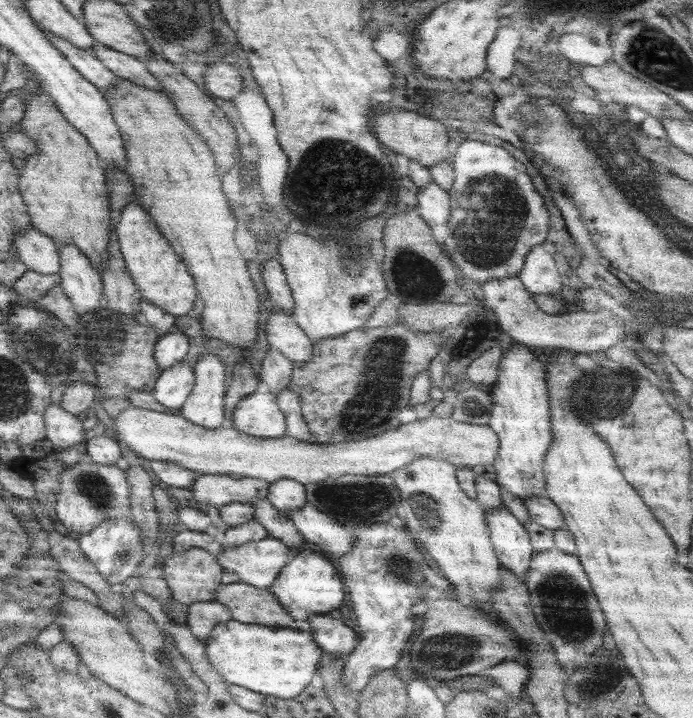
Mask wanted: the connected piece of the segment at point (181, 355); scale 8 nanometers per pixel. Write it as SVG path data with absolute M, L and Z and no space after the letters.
M169 332L167 336L159 338L153 348L153 362L157 364L157 370L163 372L167 368L177 366L187 358L189 344L187 338L179 332Z

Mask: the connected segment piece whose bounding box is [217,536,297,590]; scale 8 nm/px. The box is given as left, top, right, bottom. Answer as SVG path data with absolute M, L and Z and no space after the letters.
M267 536L259 542L247 542L237 548L223 548L217 562L227 572L233 572L239 582L255 590L269 590L295 554L297 550L291 550L283 542Z

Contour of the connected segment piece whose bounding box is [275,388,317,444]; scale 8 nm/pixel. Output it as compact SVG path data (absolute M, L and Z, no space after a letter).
M283 388L277 396L277 406L279 410L283 412L285 416L285 436L289 438L297 438L299 442L305 442L305 444L317 444L315 438L309 434L309 428L303 420L303 414L301 414L301 404L299 404L299 396L295 392L291 392L289 388Z

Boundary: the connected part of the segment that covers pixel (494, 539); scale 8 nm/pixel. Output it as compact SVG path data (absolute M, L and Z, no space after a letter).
M507 508L493 510L485 516L489 540L497 560L501 562L501 568L509 570L515 578L519 578L525 584L529 562L535 554L531 548L529 532L515 520L515 516L511 516Z

